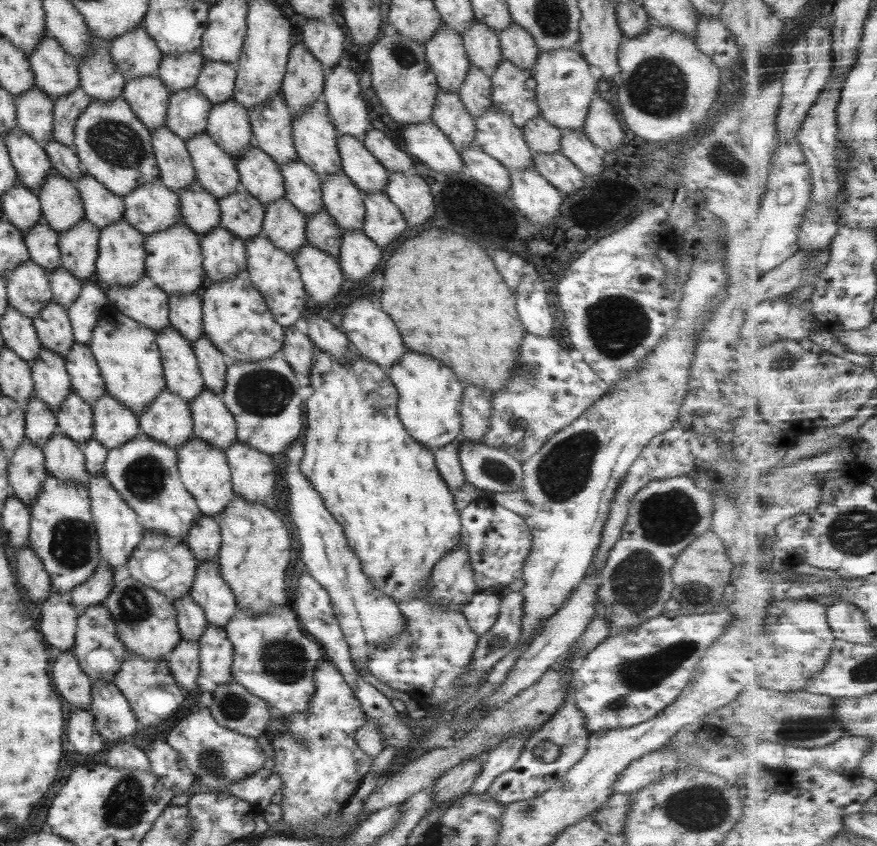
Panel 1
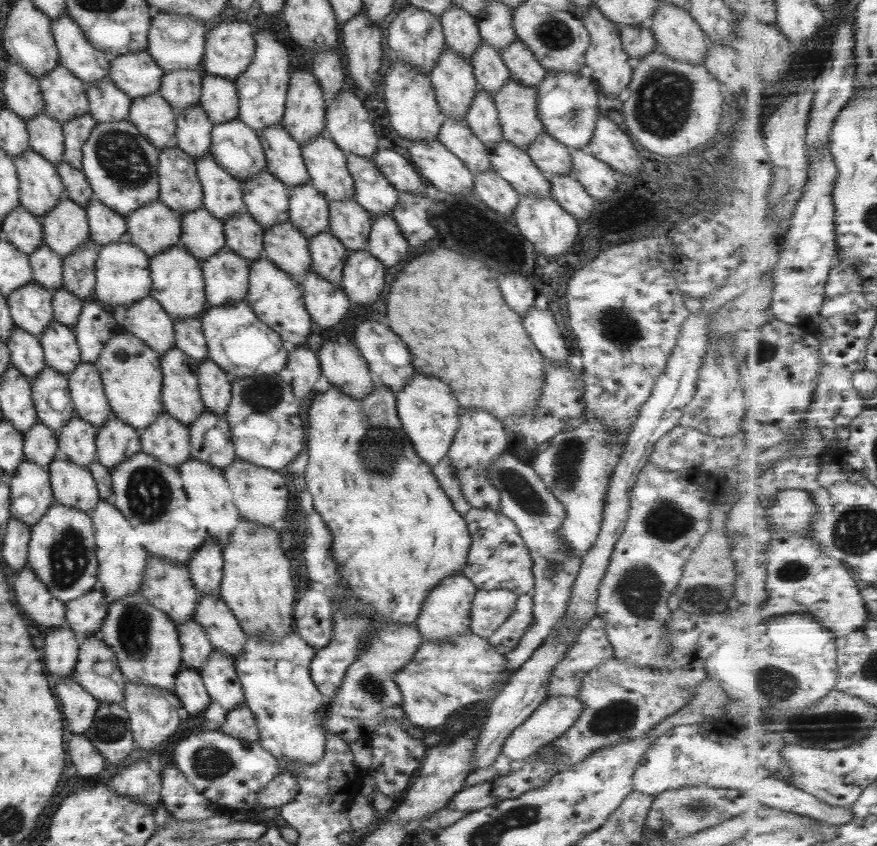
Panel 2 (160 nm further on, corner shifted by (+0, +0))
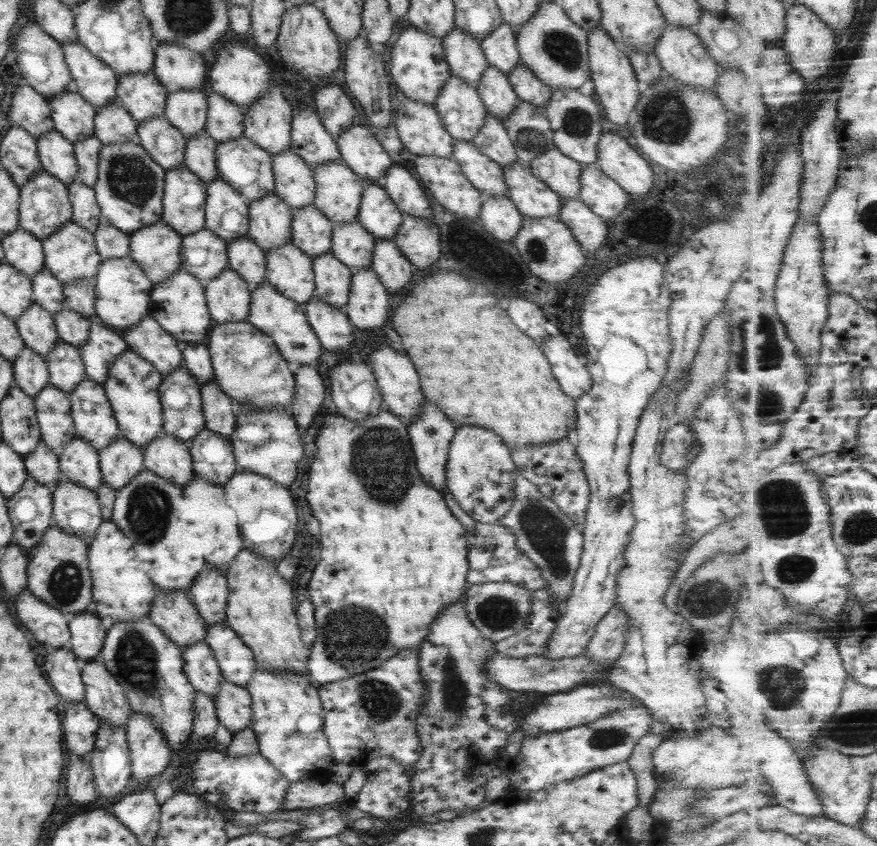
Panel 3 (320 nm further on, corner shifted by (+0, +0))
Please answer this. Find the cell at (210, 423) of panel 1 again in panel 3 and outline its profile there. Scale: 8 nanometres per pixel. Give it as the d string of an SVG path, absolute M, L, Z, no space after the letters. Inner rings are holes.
M204 428L187 445L194 476L211 484L224 485L235 474L236 461L225 436Z

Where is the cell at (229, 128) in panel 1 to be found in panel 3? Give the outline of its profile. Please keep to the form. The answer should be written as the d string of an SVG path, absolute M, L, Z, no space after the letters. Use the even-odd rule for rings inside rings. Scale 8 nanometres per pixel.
M241 135L239 138L232 138L225 142L220 142L215 149L215 168L217 177L221 181L228 183L233 191L245 197L247 203L267 197L273 193L272 160L270 154L259 148L255 143Z

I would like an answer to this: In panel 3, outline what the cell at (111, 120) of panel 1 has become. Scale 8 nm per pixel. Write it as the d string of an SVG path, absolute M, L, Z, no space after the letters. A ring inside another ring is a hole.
M136 140L102 144L98 150L97 179L92 187L100 216L127 236L160 220L163 176L163 169L152 161Z

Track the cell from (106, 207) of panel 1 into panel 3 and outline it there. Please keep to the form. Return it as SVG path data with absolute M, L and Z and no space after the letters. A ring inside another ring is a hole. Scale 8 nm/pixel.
M102 216L98 218L98 223L95 230L93 230L92 236L100 260L128 256L128 236L123 235L121 230L111 226Z

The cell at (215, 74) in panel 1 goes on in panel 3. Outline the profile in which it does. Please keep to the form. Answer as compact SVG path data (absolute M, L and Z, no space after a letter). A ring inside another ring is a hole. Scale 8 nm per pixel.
M216 92L206 98L207 110L204 131L216 142L239 138L243 132L241 109Z

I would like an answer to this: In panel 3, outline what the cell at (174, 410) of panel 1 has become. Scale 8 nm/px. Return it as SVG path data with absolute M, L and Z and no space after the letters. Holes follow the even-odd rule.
M160 432L141 451L142 466L174 486L182 488L194 476L188 445L166 432Z

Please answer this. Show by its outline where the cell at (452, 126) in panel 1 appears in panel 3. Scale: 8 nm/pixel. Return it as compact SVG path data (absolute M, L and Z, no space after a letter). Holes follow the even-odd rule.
M454 140L450 158L459 164L465 179L485 197L505 196L500 165L481 154L469 140Z

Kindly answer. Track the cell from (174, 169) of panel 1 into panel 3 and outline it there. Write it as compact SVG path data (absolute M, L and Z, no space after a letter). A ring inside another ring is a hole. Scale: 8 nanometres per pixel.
M180 164L179 167L171 169L171 171L165 171L160 221L175 230L175 233L181 238L197 232L204 227L205 194L206 184L201 183L199 177L189 172L184 164Z

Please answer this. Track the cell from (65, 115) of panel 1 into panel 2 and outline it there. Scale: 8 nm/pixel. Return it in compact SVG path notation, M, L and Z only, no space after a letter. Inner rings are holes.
M86 112L82 116L74 116L69 120L61 122L63 135L63 158L69 167L81 171L81 147L87 140L90 130L96 122L93 117Z

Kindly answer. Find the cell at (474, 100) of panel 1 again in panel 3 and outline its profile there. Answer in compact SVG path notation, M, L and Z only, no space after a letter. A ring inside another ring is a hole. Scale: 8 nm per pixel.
M486 112L483 126L472 138L471 143L489 160L500 166L518 162L511 140L506 133L506 128L492 114Z

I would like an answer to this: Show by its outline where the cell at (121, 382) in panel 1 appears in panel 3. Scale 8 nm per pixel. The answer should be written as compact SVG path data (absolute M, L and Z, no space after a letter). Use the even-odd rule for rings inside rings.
M126 348L114 358L105 382L102 384L113 411L113 418L116 420L118 434L139 449L147 446L162 432L162 406L158 395L158 388L162 381L161 375L151 366L151 363Z

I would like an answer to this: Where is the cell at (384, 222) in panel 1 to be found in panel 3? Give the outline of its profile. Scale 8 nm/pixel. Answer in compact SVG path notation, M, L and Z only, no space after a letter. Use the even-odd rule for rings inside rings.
M393 238L375 240L370 267L391 296L401 294L411 282L411 263L395 247Z

